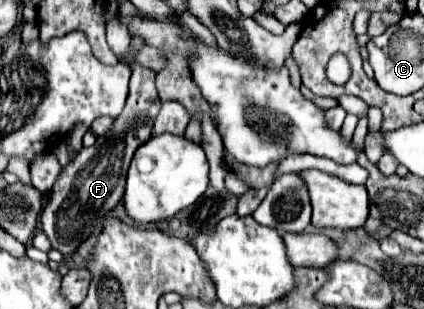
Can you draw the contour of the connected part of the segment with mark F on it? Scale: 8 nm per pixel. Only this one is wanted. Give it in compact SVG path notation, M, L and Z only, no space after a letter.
M132 64L130 94L122 114L114 122L114 128L104 136L98 136L94 146L82 148L72 158L72 162L62 168L58 180L52 186L52 196L42 210L40 220L44 234L52 242L52 248L60 250L64 256L76 252L76 248L96 230L104 216L112 212L112 208L122 200L130 160L136 148L152 136L152 126L160 110L154 74L154 70Z

